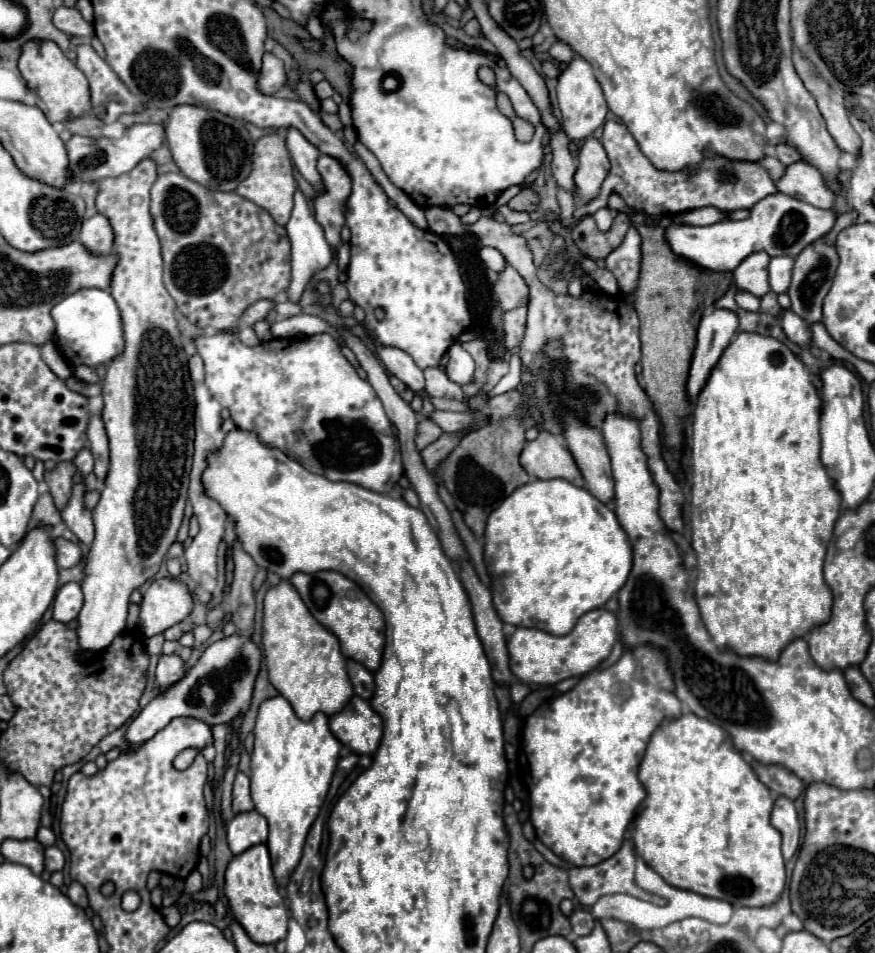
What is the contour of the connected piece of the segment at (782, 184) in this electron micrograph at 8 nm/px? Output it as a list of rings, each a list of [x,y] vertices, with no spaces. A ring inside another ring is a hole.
[[[792,163],[786,167],[784,175],[776,181],[776,189],[784,195],[806,201],[818,209],[832,209],[836,205],[836,195],[824,185],[818,169],[808,163]]]

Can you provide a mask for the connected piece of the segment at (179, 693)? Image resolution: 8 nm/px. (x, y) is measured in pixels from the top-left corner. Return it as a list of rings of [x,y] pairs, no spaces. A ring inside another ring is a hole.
[[[232,635],[218,643],[212,643],[202,653],[198,663],[188,669],[184,679],[180,679],[172,689],[154,697],[140,711],[140,715],[130,721],[128,731],[124,735],[126,749],[140,747],[148,739],[152,739],[160,729],[164,729],[174,717],[194,717],[214,727],[218,723],[230,723],[240,713],[246,713],[252,699],[254,679],[260,671],[260,661],[262,653],[250,637]]]

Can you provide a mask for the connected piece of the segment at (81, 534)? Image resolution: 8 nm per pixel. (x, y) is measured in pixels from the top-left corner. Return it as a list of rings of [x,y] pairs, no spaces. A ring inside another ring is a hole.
[[[78,483],[74,485],[74,495],[66,509],[60,513],[62,521],[68,525],[68,529],[86,545],[94,541],[94,523],[92,523],[92,513],[84,507],[82,503],[84,497],[84,485]]]

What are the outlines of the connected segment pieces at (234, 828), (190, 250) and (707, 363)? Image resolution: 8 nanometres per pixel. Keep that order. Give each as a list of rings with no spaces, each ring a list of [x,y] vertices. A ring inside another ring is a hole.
[[[258,811],[238,813],[226,827],[226,839],[228,839],[230,851],[234,855],[240,855],[242,851],[246,851],[252,845],[266,843],[268,823]]]
[[[166,173],[166,175],[160,175],[150,193],[152,193],[150,211],[152,211],[152,217],[154,217],[154,229],[156,229],[156,233],[160,237],[160,245],[162,245],[164,285],[166,285],[170,297],[176,301],[176,307],[180,309],[180,313],[184,317],[188,317],[190,323],[194,323],[196,327],[208,329],[208,331],[232,331],[238,325],[242,313],[250,305],[254,305],[260,299],[276,299],[280,293],[284,293],[288,289],[288,285],[290,285],[290,239],[286,235],[286,229],[282,225],[278,225],[262,207],[254,205],[252,201],[240,197],[234,191],[210,191],[204,185],[188,179],[182,173]]]
[[[712,309],[702,317],[698,327],[696,349],[688,373],[688,383],[686,383],[686,393],[690,401],[694,401],[700,389],[706,385],[710,371],[720,359],[722,351],[732,341],[736,329],[738,329],[738,317],[732,311]]]

